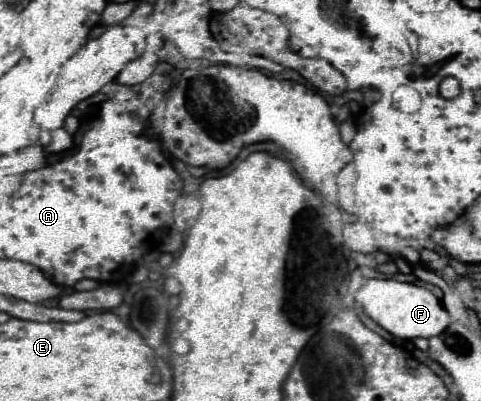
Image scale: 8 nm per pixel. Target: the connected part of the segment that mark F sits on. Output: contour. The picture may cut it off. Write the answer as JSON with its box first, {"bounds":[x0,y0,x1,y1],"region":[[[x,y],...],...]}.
{"bounds":[356,280,450,340],"region":[[[368,280],[358,292],[356,302],[362,304],[366,316],[370,316],[376,324],[388,330],[392,336],[402,340],[414,338],[434,338],[442,334],[450,324],[450,314],[442,306],[442,302],[426,288],[418,284],[404,284],[396,280]]]}

